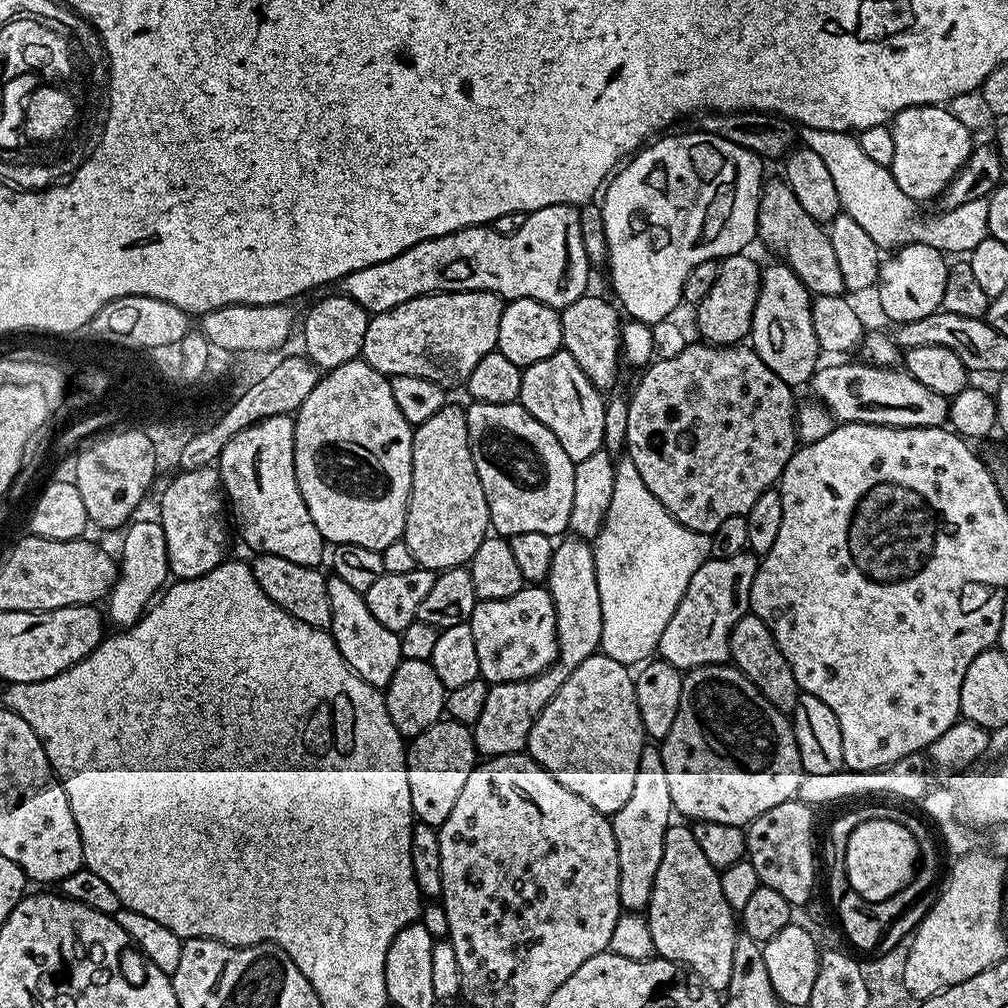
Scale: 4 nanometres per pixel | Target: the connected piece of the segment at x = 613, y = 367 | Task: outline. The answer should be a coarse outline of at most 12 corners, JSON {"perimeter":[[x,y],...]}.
{"perimeter":[[585,294],[560,312],[562,348],[593,386],[615,386],[622,316]]}

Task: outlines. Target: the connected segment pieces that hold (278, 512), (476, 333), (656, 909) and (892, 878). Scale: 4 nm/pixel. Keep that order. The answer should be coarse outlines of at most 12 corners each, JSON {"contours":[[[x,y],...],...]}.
{"contours":[[[296,422],[251,424],[218,471],[253,553],[314,568],[326,541],[298,490]],[[431,292],[369,319],[362,359],[452,390],[497,351],[505,301]],[[669,823],[646,909],[659,959],[723,993],[738,916],[691,827]],[[862,822],[846,844],[848,888],[882,902],[915,876],[914,834]]]}

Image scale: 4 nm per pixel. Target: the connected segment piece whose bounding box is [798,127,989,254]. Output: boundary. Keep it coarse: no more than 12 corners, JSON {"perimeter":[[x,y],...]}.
{"perimeter":[[801,127],[843,215],[881,250],[971,254],[987,199],[923,216],[853,133]]}

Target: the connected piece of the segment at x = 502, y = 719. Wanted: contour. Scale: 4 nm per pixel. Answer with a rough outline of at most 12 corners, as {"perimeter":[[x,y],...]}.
{"perimeter":[[592,544],[555,545],[546,581],[560,652],[489,687],[471,725],[481,757],[528,747],[562,682],[602,638]]}

